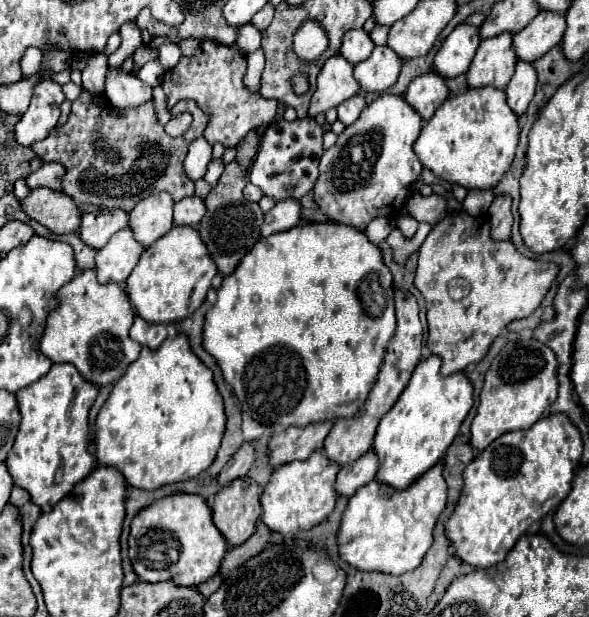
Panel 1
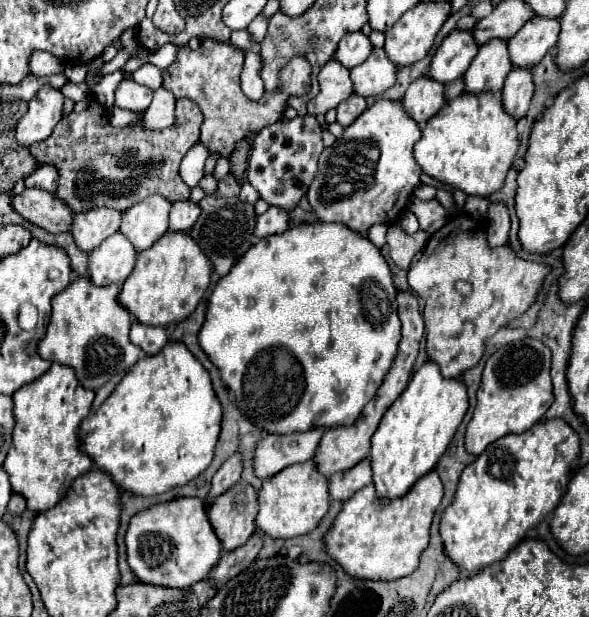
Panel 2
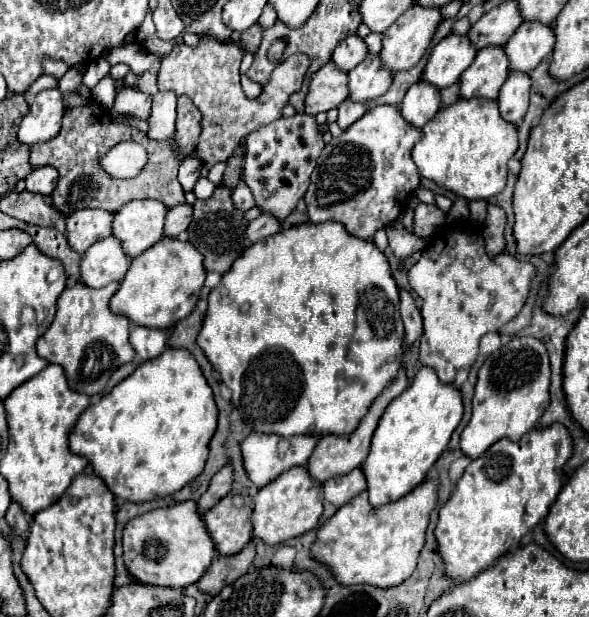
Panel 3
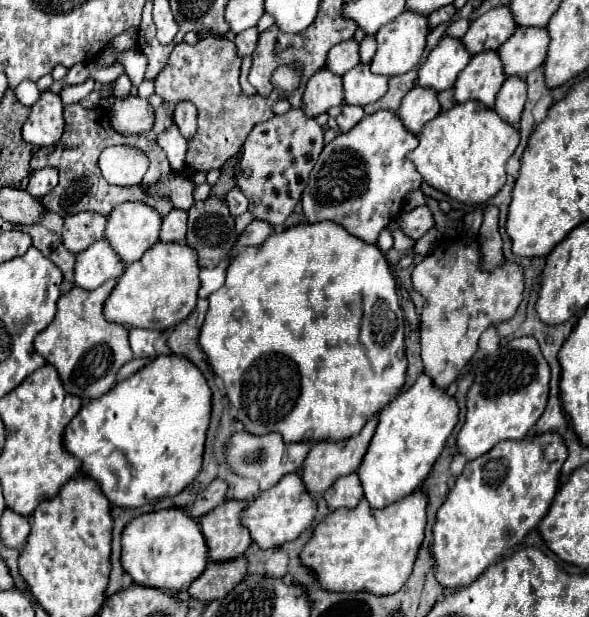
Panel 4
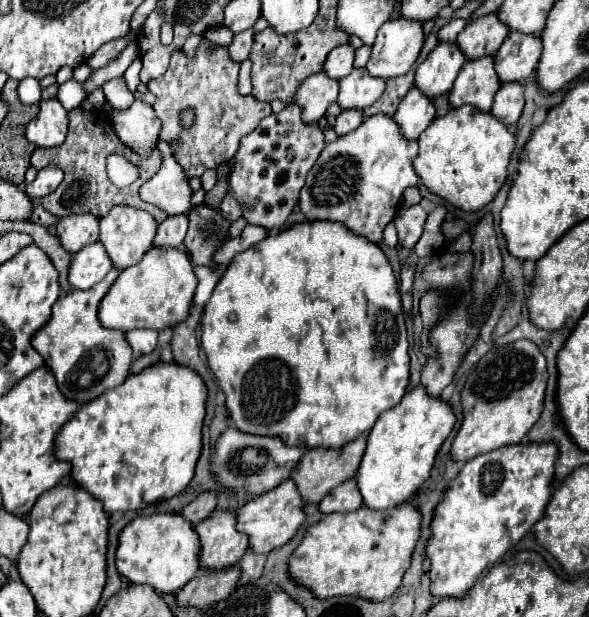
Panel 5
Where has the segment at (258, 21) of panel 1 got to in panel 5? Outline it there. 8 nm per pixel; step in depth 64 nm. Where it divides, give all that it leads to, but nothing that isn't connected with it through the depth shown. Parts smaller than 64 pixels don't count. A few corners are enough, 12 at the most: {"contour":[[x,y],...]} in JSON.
{"contour":[[252,28],[236,34],[228,46],[230,58],[246,60],[254,46]]}

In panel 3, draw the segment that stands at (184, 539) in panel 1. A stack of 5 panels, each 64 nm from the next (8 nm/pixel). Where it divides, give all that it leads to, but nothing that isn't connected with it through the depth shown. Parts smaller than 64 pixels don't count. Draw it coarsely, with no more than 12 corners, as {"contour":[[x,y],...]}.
{"contour":[[196,502],[132,518],[124,562],[142,584],[186,588],[216,546]]}

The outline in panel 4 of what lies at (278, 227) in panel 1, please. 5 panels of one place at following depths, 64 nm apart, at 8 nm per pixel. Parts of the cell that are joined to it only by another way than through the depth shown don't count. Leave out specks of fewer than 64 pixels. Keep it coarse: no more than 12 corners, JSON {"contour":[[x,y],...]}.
{"contour":[[252,220],[238,246],[256,246],[274,232],[266,222]]}

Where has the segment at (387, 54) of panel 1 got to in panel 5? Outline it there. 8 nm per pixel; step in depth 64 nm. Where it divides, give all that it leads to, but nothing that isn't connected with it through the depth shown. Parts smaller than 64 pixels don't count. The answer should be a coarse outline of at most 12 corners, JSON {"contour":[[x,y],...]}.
{"contour":[[354,68],[340,80],[338,104],[372,106],[386,82]]}

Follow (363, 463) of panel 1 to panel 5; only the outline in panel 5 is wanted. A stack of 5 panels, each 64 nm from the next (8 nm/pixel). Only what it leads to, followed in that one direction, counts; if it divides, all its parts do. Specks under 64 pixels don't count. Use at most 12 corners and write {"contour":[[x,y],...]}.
{"contour":[[356,480],[342,482],[320,502],[320,512],[352,512],[362,506]]}

